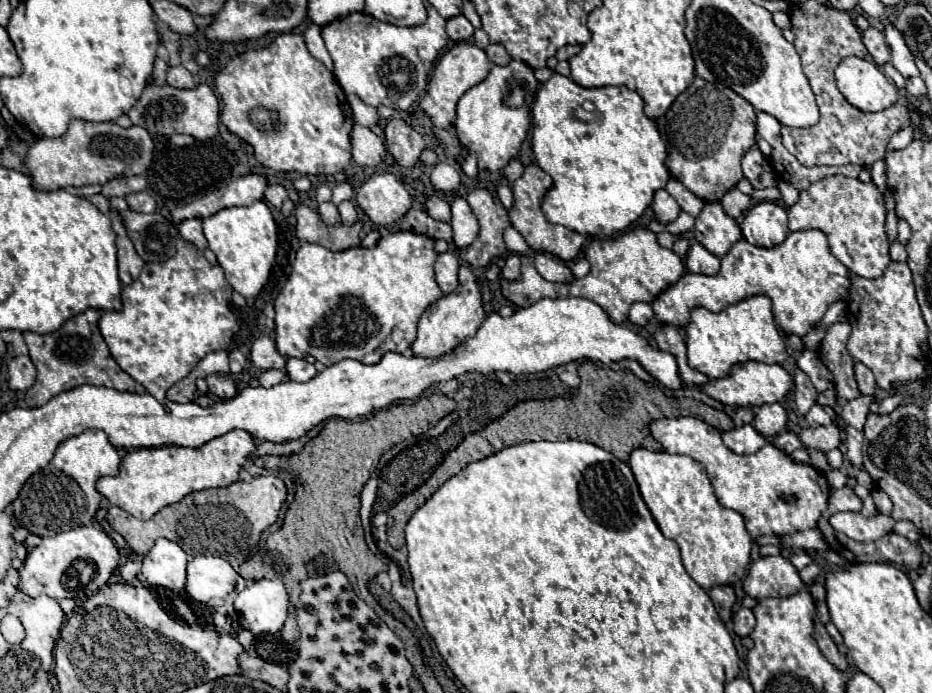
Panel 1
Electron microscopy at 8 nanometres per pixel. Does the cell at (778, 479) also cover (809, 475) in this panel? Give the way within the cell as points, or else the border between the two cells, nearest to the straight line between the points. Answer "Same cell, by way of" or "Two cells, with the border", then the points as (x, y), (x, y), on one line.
Same cell, by way of (796, 474)

